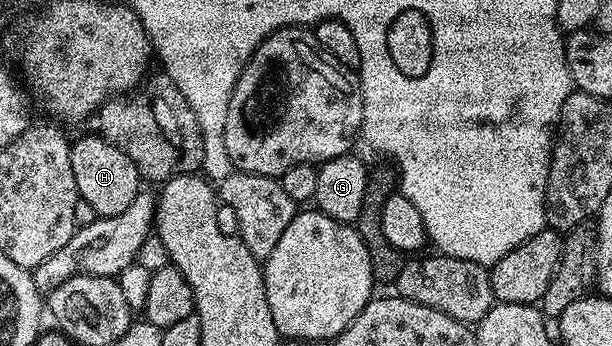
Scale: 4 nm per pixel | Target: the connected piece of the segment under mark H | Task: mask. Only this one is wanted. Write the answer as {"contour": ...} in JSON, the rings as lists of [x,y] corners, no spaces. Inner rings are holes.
{"contour":[[[102,135],[94,136],[74,138],[71,141],[73,179],[77,179],[77,191],[81,200],[92,206],[98,216],[121,215],[121,211],[125,211],[125,207],[129,207],[129,203],[133,203],[141,191],[139,172],[125,151],[109,143]]]}

